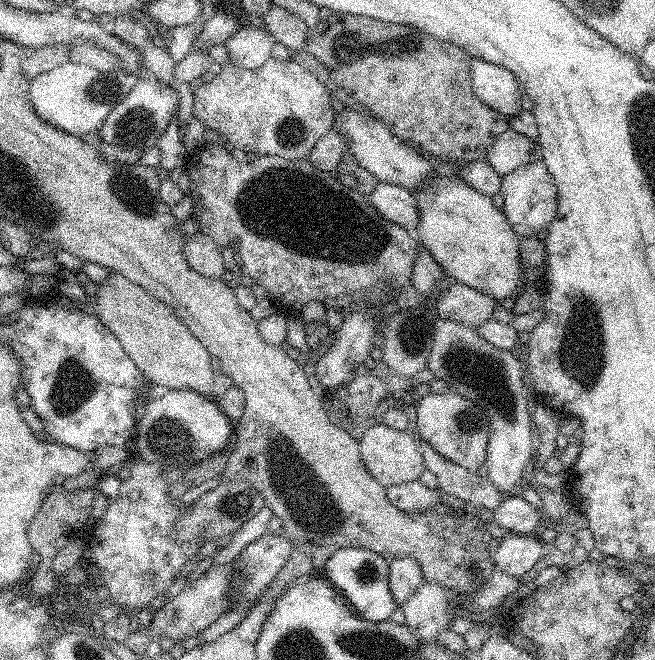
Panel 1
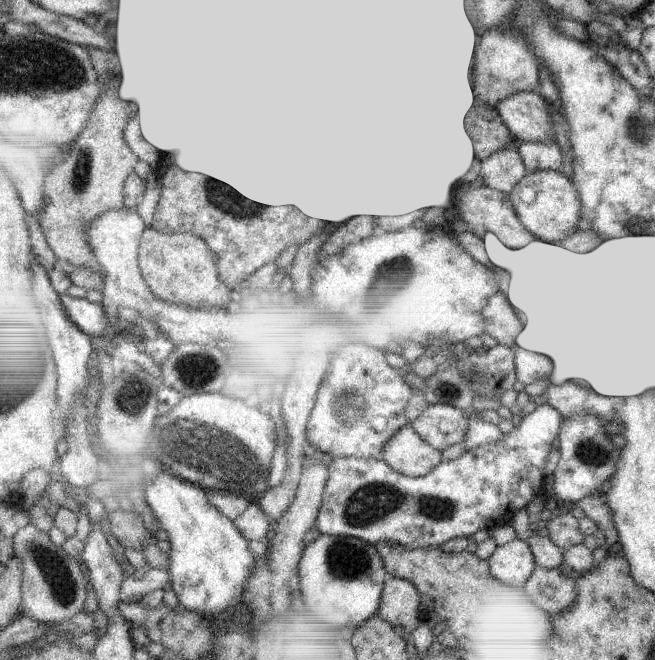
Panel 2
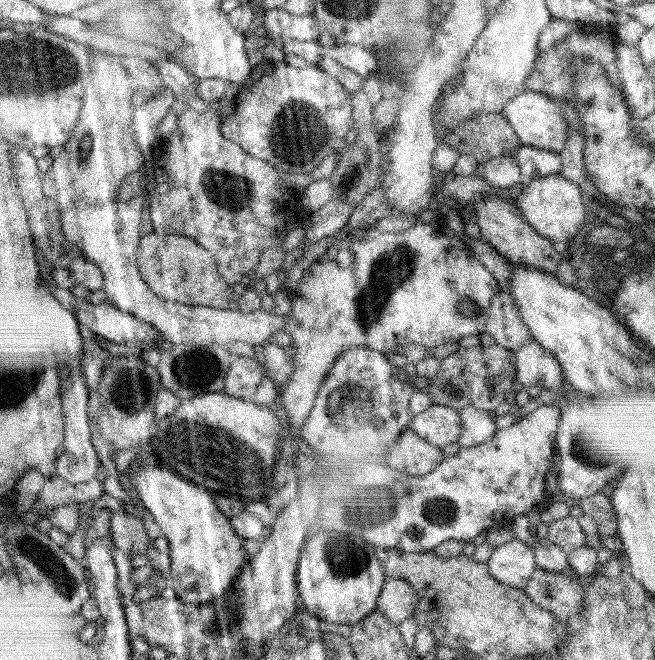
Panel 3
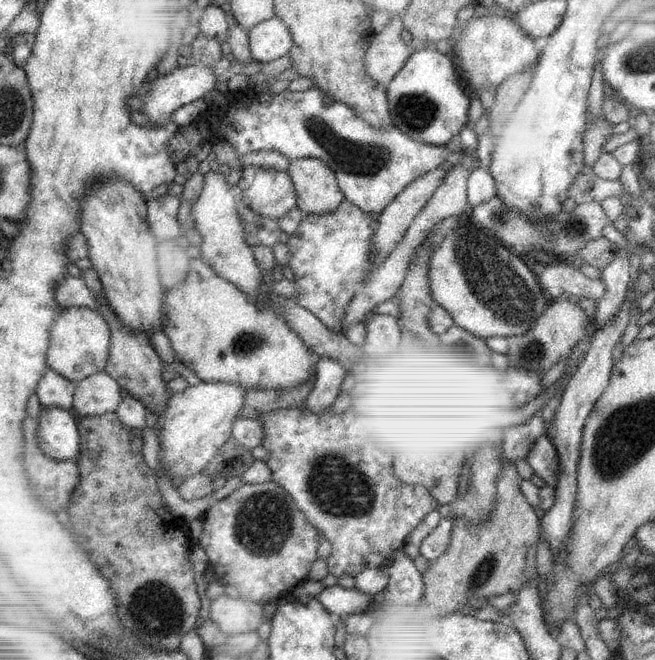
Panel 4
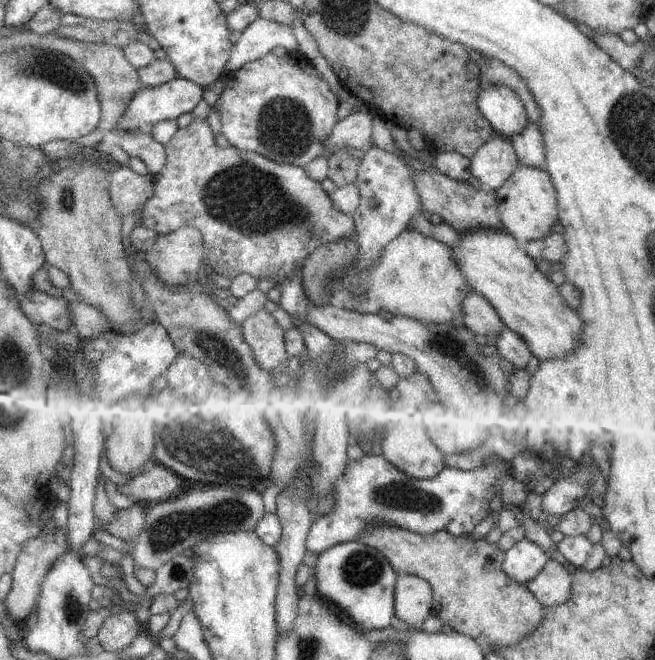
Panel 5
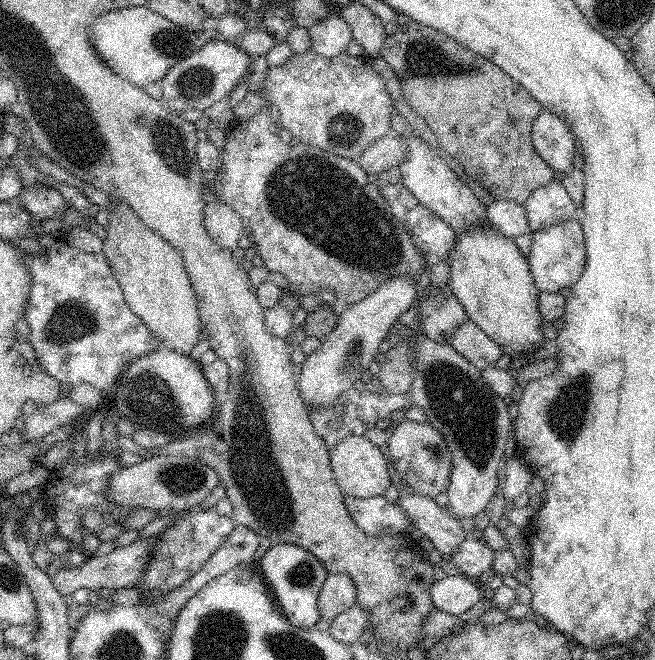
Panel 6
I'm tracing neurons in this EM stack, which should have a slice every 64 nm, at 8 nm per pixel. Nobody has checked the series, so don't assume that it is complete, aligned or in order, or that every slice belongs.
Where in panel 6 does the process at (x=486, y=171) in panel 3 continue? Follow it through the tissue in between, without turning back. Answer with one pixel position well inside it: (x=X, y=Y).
(x=550, y=204)

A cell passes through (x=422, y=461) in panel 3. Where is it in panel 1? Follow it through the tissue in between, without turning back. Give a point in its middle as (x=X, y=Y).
(x=391, y=458)

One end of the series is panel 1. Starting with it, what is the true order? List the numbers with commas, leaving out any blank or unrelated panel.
1, 6, 5, 4, 2, 3

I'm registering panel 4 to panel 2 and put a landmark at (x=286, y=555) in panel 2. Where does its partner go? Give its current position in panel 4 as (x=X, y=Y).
(x=467, y=149)

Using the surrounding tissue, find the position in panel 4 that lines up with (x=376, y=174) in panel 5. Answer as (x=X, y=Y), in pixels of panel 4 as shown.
(x=204, y=441)

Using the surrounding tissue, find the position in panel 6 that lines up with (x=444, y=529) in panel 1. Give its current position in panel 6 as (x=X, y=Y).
(x=391, y=552)

